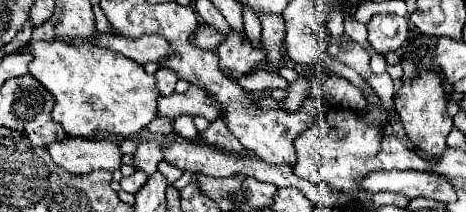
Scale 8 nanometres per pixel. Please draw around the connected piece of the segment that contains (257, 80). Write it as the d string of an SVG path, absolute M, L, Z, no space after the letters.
M257 70L257 72L251 72L243 78L239 78L237 82L243 90L251 92L251 90L265 90L265 88L283 88L283 90L289 90L289 82L285 78L281 78L277 72L269 72L269 70Z

